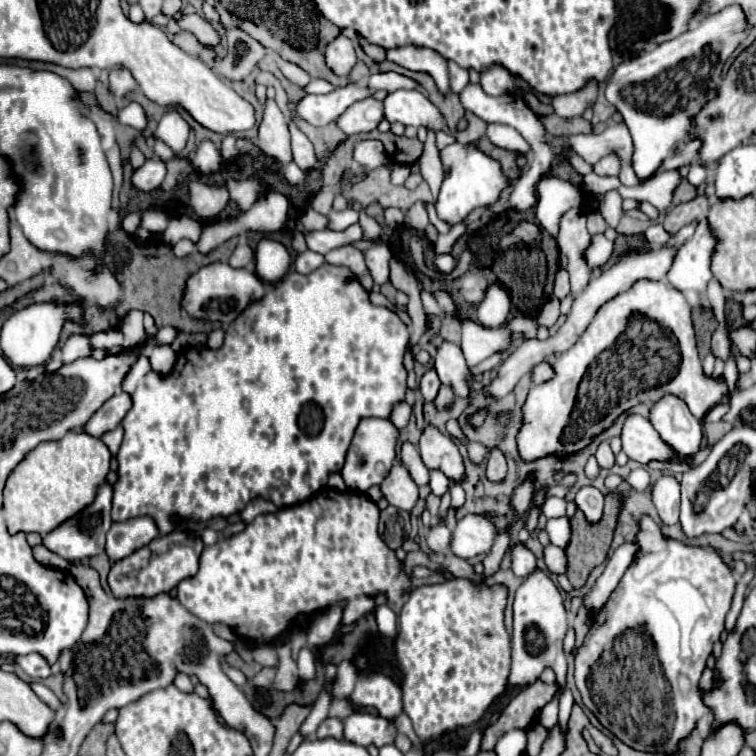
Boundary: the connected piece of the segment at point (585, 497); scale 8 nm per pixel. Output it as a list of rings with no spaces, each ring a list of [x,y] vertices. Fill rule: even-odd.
[[[582,487],[576,497],[574,503],[580,511],[584,511],[584,515],[588,517],[588,521],[598,521],[602,517],[602,507],[604,507],[604,495],[596,489],[596,487]]]

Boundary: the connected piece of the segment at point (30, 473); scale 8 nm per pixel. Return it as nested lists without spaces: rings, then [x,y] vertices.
[[[68,431],[60,441],[38,445],[12,471],[4,487],[4,517],[8,531],[46,535],[94,503],[98,487],[110,471],[110,451],[102,439],[86,431]]]

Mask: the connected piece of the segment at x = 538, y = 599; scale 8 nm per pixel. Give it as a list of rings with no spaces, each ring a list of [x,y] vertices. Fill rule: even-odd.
[[[542,571],[526,577],[514,595],[514,635],[512,635],[512,671],[510,685],[532,685],[544,667],[552,667],[560,689],[566,681],[566,655],[562,651],[562,639],[568,631],[566,609],[558,587]]]

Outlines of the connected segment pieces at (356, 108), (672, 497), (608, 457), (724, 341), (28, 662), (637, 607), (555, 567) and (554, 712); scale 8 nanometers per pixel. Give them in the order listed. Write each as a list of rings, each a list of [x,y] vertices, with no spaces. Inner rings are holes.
[[[368,97],[364,101],[358,101],[356,105],[350,105],[336,123],[346,135],[356,135],[356,133],[370,133],[380,125],[382,119],[384,119],[382,101]]]
[[[660,477],[652,487],[652,501],[658,517],[666,525],[678,523],[680,509],[680,483],[674,477]]]
[[[602,443],[602,445],[598,447],[598,451],[596,451],[596,459],[598,459],[598,463],[600,463],[602,469],[610,469],[610,467],[614,467],[614,463],[616,463],[614,453],[612,453],[612,449],[610,449],[608,443]]]
[[[716,331],[712,335],[712,347],[710,347],[710,353],[716,357],[716,359],[730,359],[732,351],[730,351],[730,343],[728,343],[728,337],[724,337],[724,331]]]
[[[30,653],[30,655],[24,655],[24,657],[16,657],[16,663],[32,679],[46,679],[46,677],[50,677],[50,665],[38,653]]]
[[[640,517],[636,541],[640,541],[644,549],[640,549],[640,557],[636,557],[632,569],[624,573],[618,587],[596,615],[584,643],[576,649],[574,679],[582,703],[622,743],[640,751],[674,753],[678,741],[694,729],[698,719],[708,715],[698,679],[712,653],[714,641],[720,639],[720,633],[724,631],[724,617],[732,603],[736,579],[716,551],[690,547],[682,541],[664,537],[650,517]]]
[[[548,545],[544,549],[544,561],[548,565],[548,569],[554,573],[554,575],[562,575],[566,573],[566,567],[568,567],[568,559],[566,559],[566,551],[556,547],[556,545]]]
[[[556,693],[556,697],[553,697],[541,710],[539,723],[548,733],[556,727],[556,721],[558,721],[558,697],[560,693]]]

